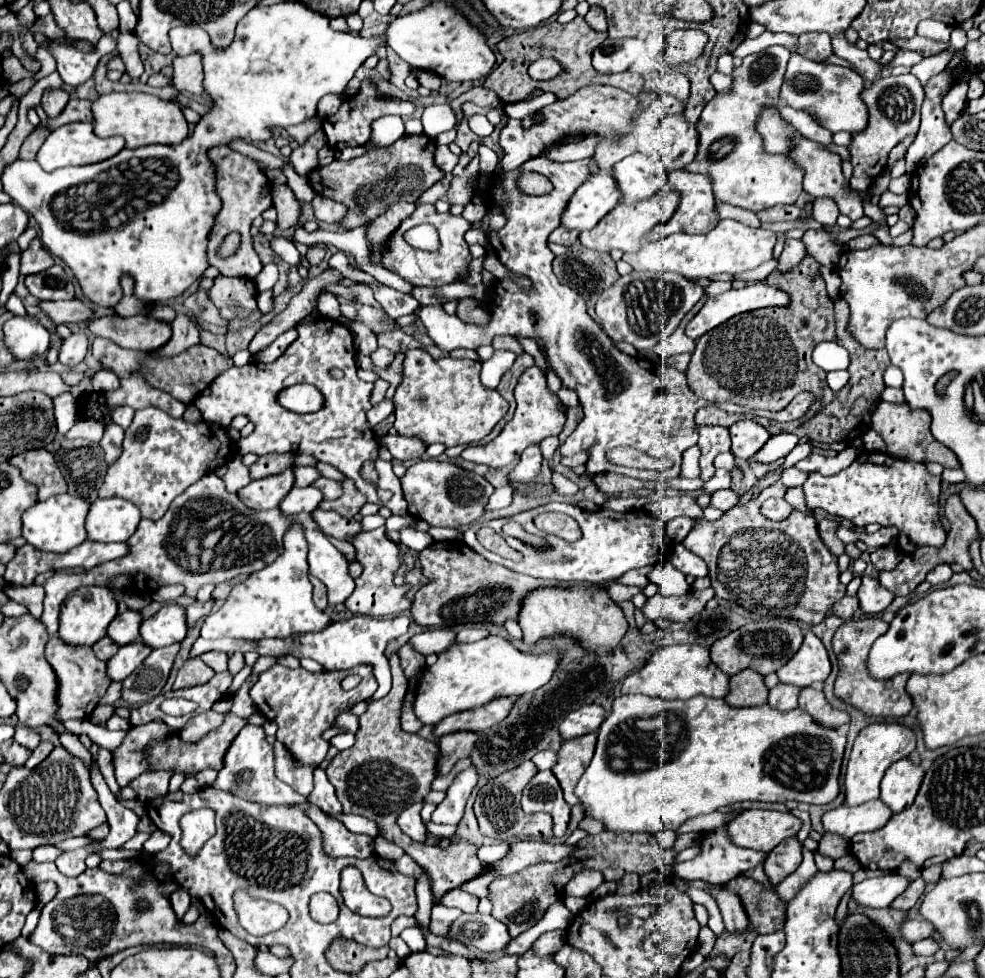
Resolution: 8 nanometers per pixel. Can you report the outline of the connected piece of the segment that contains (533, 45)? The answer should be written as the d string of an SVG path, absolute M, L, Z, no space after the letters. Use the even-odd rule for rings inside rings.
M576 16L572 22L568 24L560 24L560 22L550 22L550 24L544 24L540 28L534 28L534 30L526 30L522 34L516 34L516 36L508 36L504 38L498 48L500 48L500 54L504 56L504 62L486 76L486 80L482 82L482 86L486 90L492 90L496 94L500 94L500 98L504 102L518 102L518 100L526 100L532 90L542 90L542 92L552 92L556 94L558 100L564 100L568 98L570 94L574 94L578 88L582 86L588 86L588 84L608 84L608 86L616 86L616 88L622 88L626 92L630 92L632 96L638 96L644 88L644 80L636 73L616 73L616 74L600 74L594 70L592 66L591 57L594 48L596 48L596 42L604 42L608 38L606 32L596 32L592 30L584 18ZM538 58L554 58L558 62L562 62L564 66L564 72L560 76L556 76L554 80L548 80L548 82L534 82L530 76L528 76L528 66L530 62L538 60Z

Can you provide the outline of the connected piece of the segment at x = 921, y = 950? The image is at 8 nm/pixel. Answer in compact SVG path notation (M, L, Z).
M928 938L928 940L920 940L914 944L914 952L920 954L920 956L932 956L936 954L936 950L940 948L940 944L934 940L934 938Z

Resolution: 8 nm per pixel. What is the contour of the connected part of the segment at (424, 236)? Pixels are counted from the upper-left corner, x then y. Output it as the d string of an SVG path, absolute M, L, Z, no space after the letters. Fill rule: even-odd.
M428 224L416 226L410 232L406 232L406 240L412 246L424 248L424 250L436 250L438 248L438 232L432 226L428 226Z

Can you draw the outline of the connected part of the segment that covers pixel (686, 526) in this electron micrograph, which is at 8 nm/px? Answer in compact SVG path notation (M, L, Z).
M678 516L678 518L674 518L674 520L670 520L670 522L666 524L666 534L668 534L674 542L682 542L682 540L686 538L686 534L692 530L692 526L694 526L694 522L692 522L690 518Z

